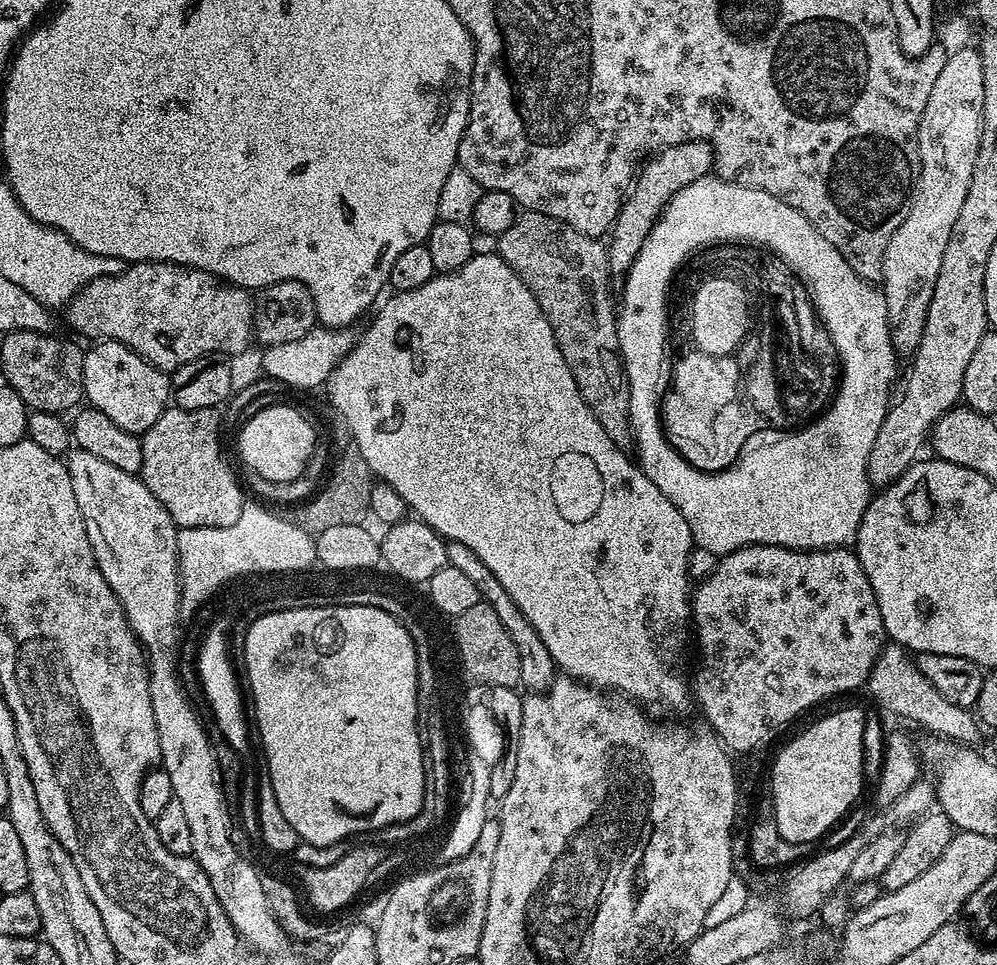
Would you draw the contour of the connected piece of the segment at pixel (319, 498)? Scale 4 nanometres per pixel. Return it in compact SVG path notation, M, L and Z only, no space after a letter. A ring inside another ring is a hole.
M348 446L348 449L337 458L336 465L334 464L335 460L323 481L324 489L320 493L317 491L311 498L305 499L297 507L301 508L297 510L296 516L294 515L294 523L309 534L331 530L333 526L364 524L369 519L368 508L374 477L366 466L366 458L362 458L362 454L356 447Z

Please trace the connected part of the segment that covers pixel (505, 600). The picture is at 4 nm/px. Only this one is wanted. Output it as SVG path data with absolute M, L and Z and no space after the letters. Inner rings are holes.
M453 540L447 541L447 546L448 564L462 570L462 574L466 574L466 578L470 578L470 582L474 582L474 586L478 586L481 601L494 606L494 614L498 614L502 626L506 626L506 634L510 634L510 639L513 640L514 646L518 650L518 662L522 662L520 684L528 687L529 693L547 693L558 669L552 660L550 650L546 650L546 642L542 642L542 638L538 638L538 630L534 630L530 618L526 618L526 614L522 614L522 610L518 610L514 598L510 598L510 594L506 594L506 590L502 588L502 582L498 582L498 578L494 578L490 566L486 566L486 562L482 562L482 558L478 558L478 554L474 554L474 550L462 546L462 542Z

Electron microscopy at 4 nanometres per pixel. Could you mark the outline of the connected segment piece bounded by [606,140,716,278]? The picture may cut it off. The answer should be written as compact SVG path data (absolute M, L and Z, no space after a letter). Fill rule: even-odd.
M687 140L681 144L671 144L669 148L659 149L639 169L628 195L620 205L620 212L616 216L615 224L612 225L610 239L606 244L608 271L613 277L627 277L629 270L632 269L634 258L638 258L650 230L660 219L670 198L674 198L674 194L678 194L678 190L690 186L690 182L698 182L703 176L709 175L713 171L715 162L714 150L707 142Z

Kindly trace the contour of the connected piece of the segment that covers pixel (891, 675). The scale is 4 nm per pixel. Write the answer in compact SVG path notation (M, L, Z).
M889 643L880 652L879 658L868 675L866 692L869 692L882 707L904 720L914 720L920 727L925 728L936 738L943 738L949 742L955 742L961 746L972 746L977 742L981 725L977 717L969 709L962 706L954 706L954 702L942 698L937 688L918 670L915 659L908 649L901 648L899 644Z

